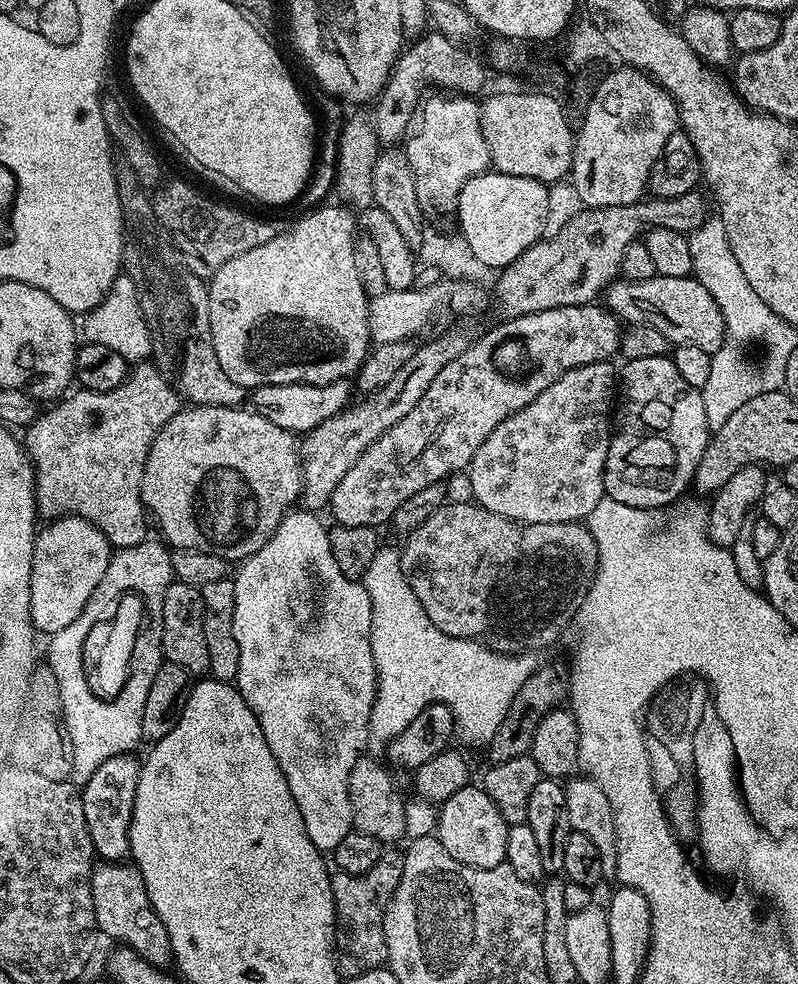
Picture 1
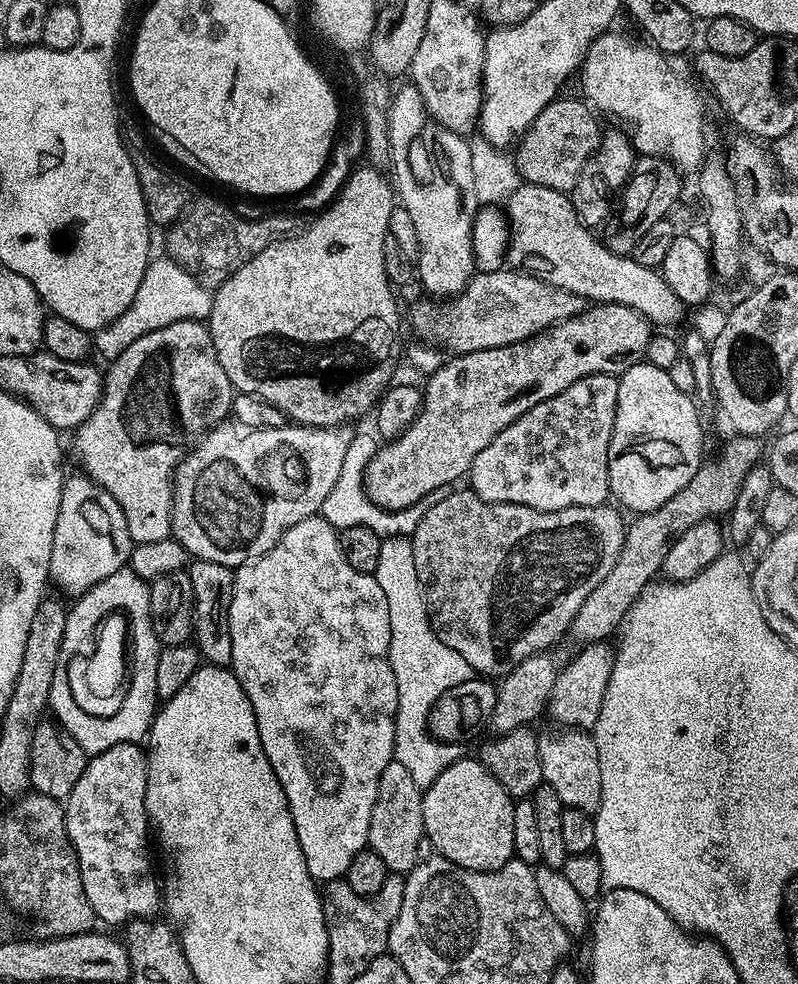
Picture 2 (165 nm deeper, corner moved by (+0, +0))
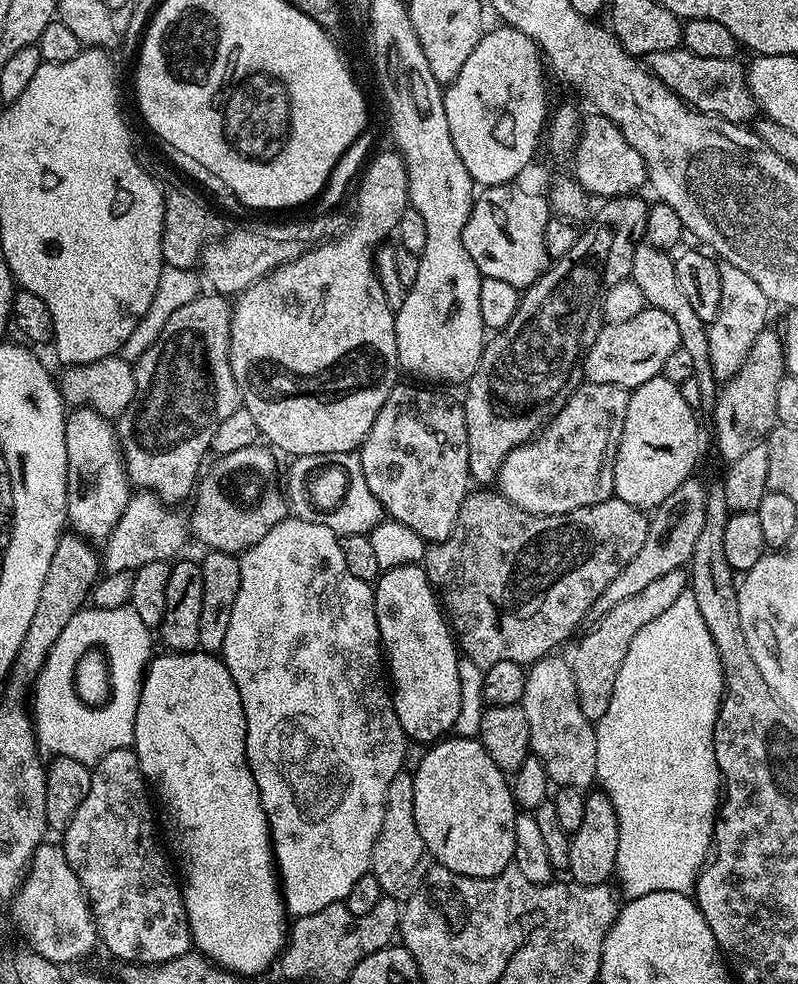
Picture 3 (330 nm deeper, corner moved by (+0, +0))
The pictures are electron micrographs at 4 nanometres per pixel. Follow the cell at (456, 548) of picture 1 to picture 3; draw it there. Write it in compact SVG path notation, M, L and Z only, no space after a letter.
M492 490L469 491L468 497L462 502L456 524L452 527L449 536L445 540L437 540L427 545L422 567L438 593L438 599L448 617L448 623L454 633L459 651L465 657L473 660L481 669L494 666L494 662L518 662L531 666L544 656L555 653L559 649L556 647L563 640L570 639L569 641L571 641L573 639L572 631L579 626L581 621L585 621L590 606L594 606L598 594L602 594L602 590L606 590L606 586L610 586L614 574L618 574L618 570L622 570L622 566L626 566L626 562L630 562L630 558L634 558L634 554L638 554L642 542L646 542L649 517L641 509L630 506L630 502L622 502L615 498L603 500L589 508L570 510L566 514L539 516L514 506L505 496L499 495L495 491L492 491L493 493L488 491Z

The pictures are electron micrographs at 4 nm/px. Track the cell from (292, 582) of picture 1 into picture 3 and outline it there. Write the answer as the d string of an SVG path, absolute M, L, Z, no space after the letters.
M285 518L270 530L266 530L266 535L258 542L254 542L254 546L245 548L239 561L242 582L238 598L234 598L234 610L230 610L230 626L226 630L222 659L230 670L230 678L234 678L234 686L238 686L238 694L242 698L242 710L246 714L248 769L258 786L262 810L268 819L268 833L272 836L272 854L278 869L284 907L287 915L295 918L314 914L331 904L341 903L350 894L354 882L369 875L374 842L382 830L388 787L405 767L406 737L396 717L392 694L384 677L386 668L382 663L378 622L374 614L376 594L373 585L350 574L350 569L342 559L342 546L338 536L318 522Z

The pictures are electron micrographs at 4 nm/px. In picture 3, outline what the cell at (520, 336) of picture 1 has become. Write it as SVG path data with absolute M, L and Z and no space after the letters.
M645 306L637 316L626 322L604 324L601 327L590 350L584 355L582 372L587 383L613 384L631 390L661 375L666 358L670 358L670 354L674 354L679 347L680 335L674 321L663 310Z

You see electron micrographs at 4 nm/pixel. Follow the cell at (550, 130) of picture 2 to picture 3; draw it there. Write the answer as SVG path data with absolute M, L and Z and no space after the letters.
M599 114L585 115L580 125L580 137L576 139L576 147L570 153L572 169L570 175L584 187L585 192L593 197L615 198L617 196L630 196L645 187L648 171L646 162L642 162L642 154L626 142L622 130L610 118Z

